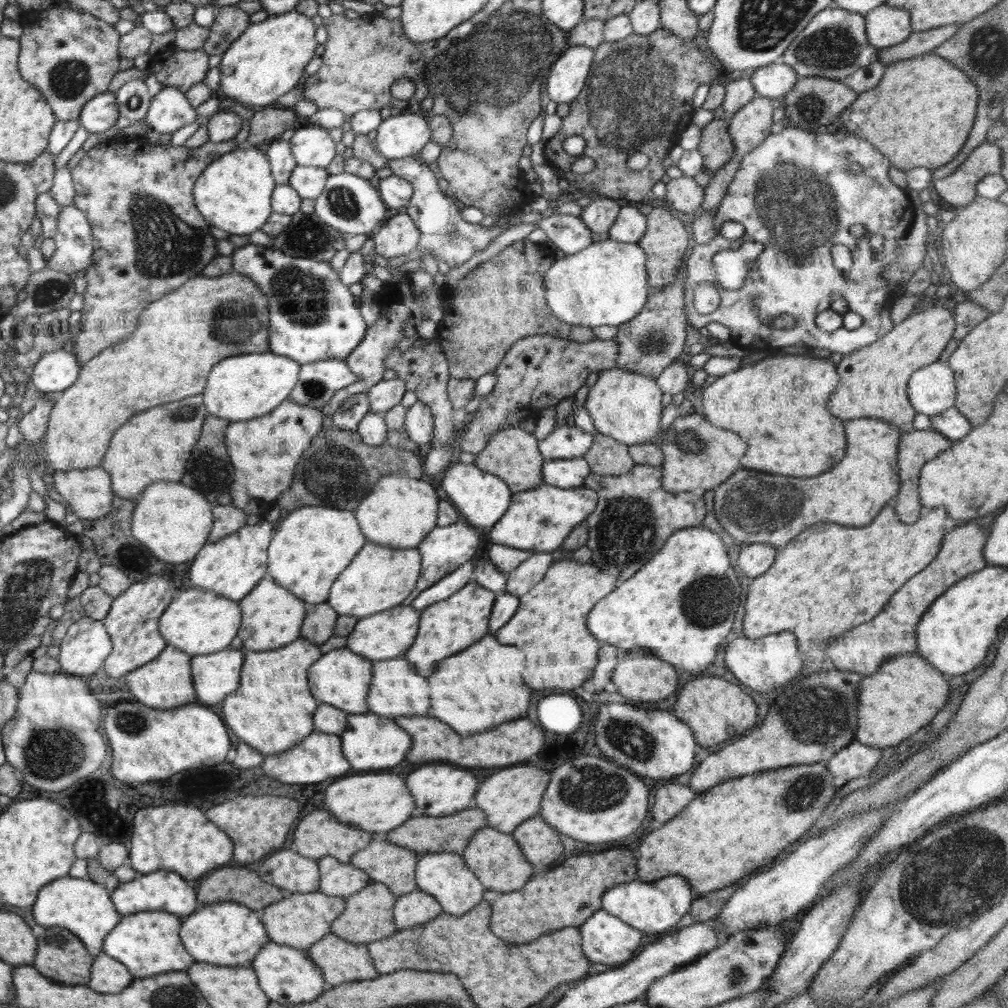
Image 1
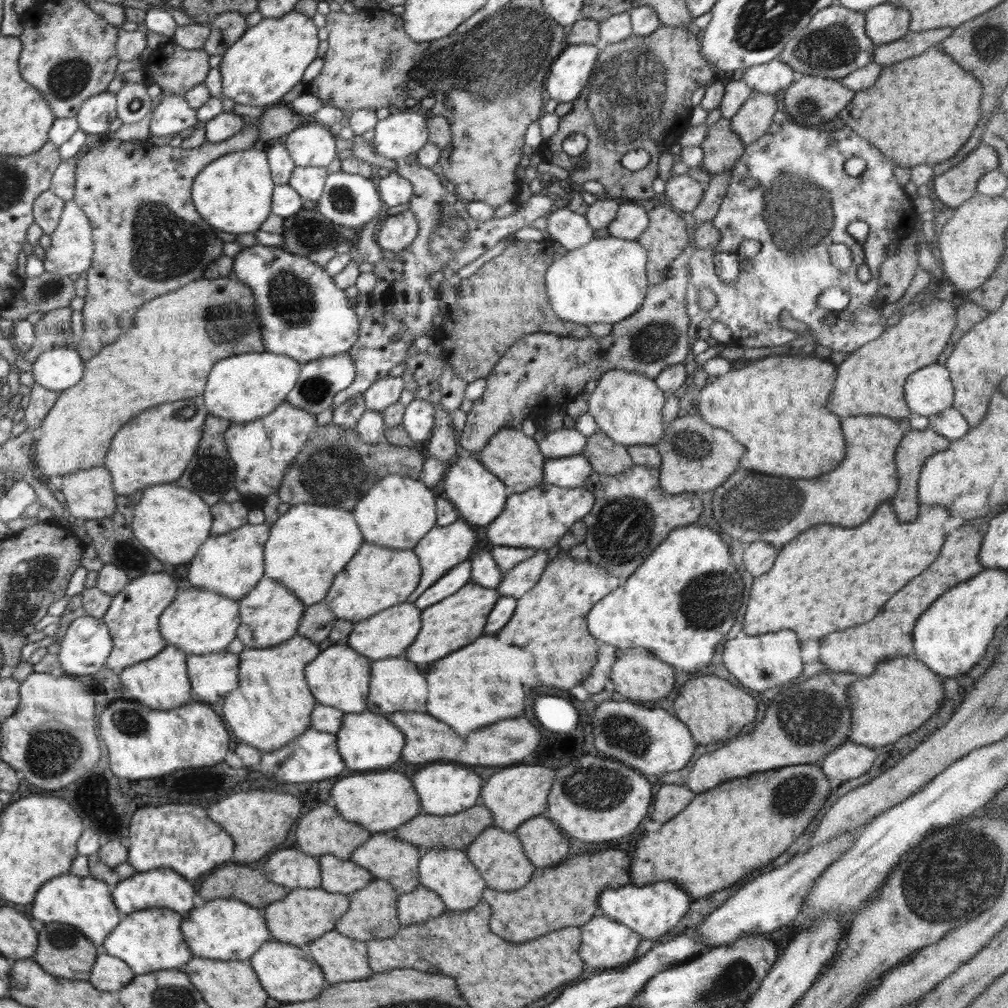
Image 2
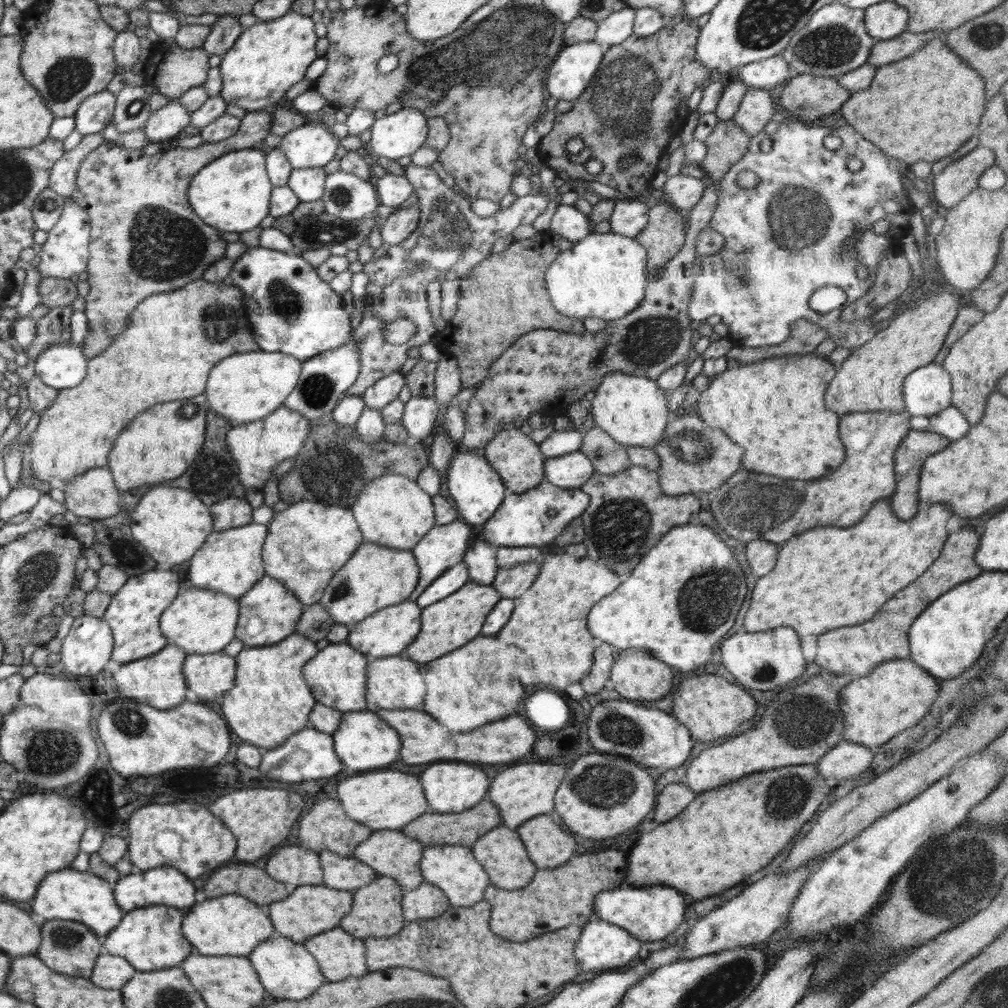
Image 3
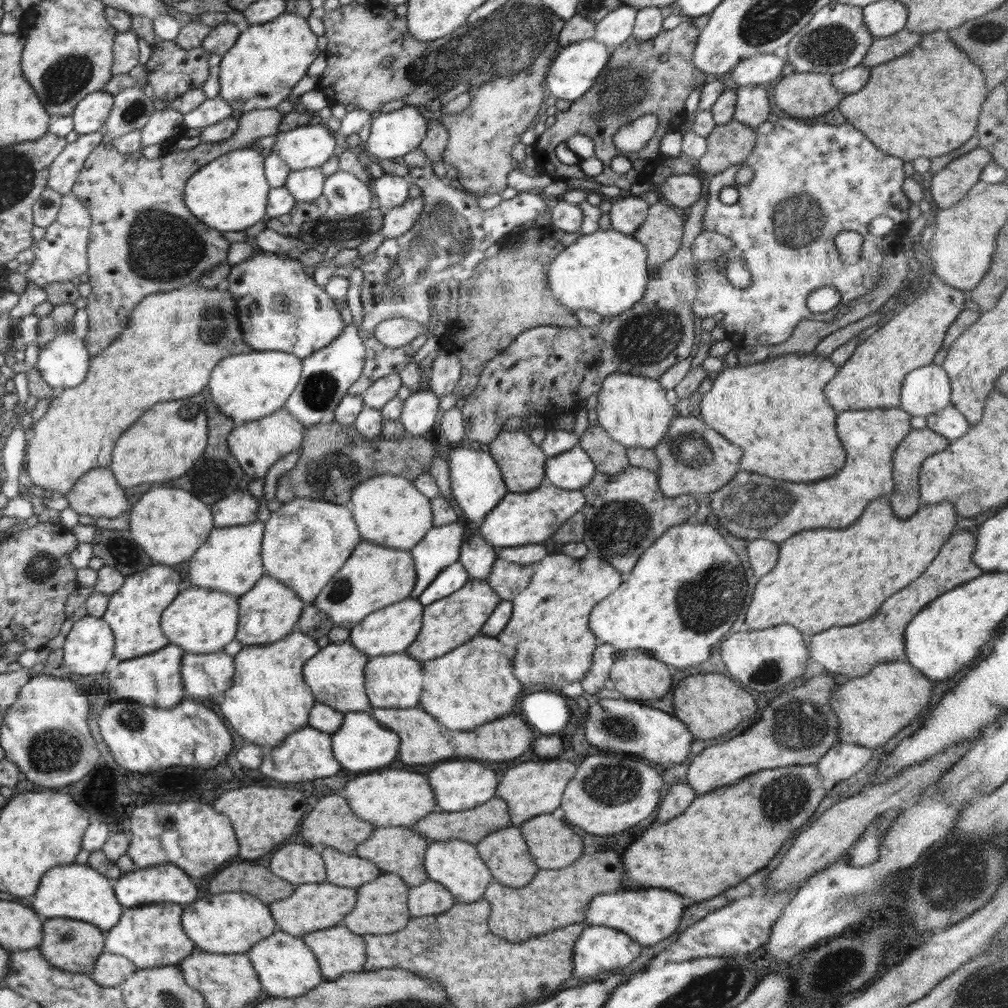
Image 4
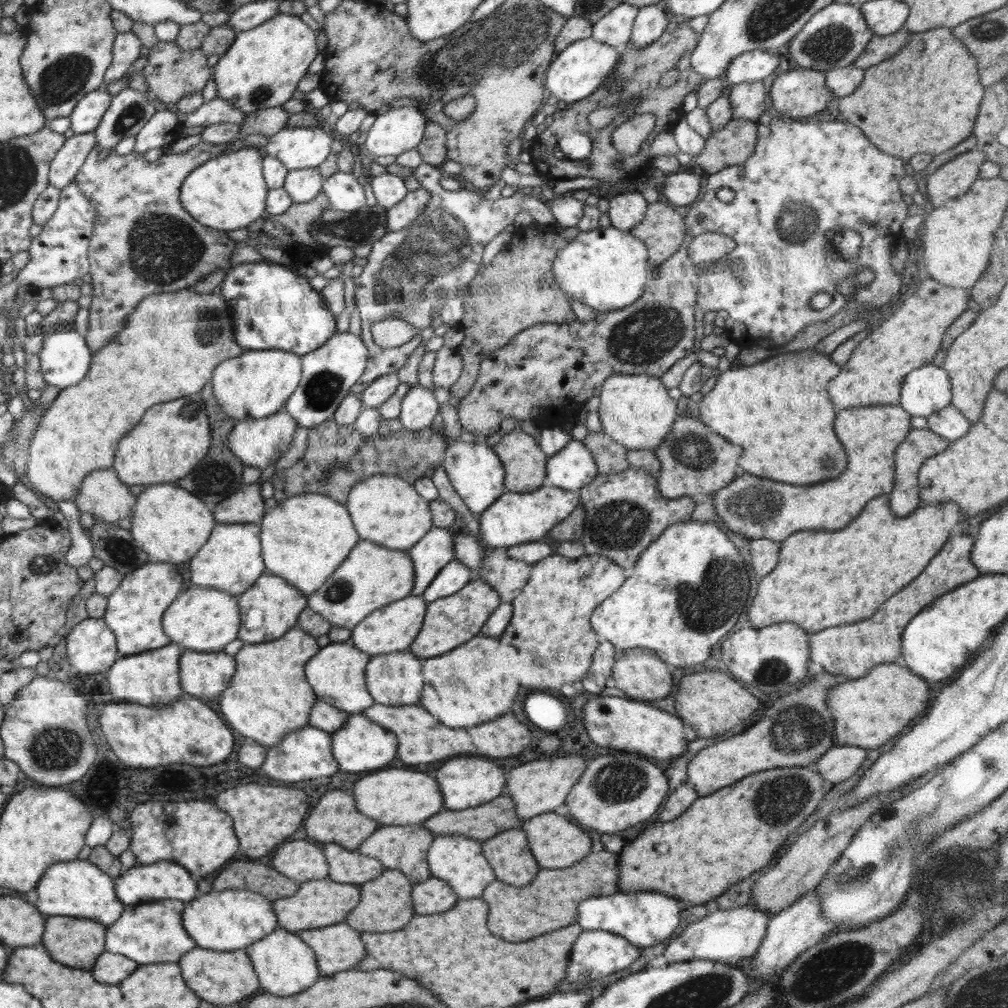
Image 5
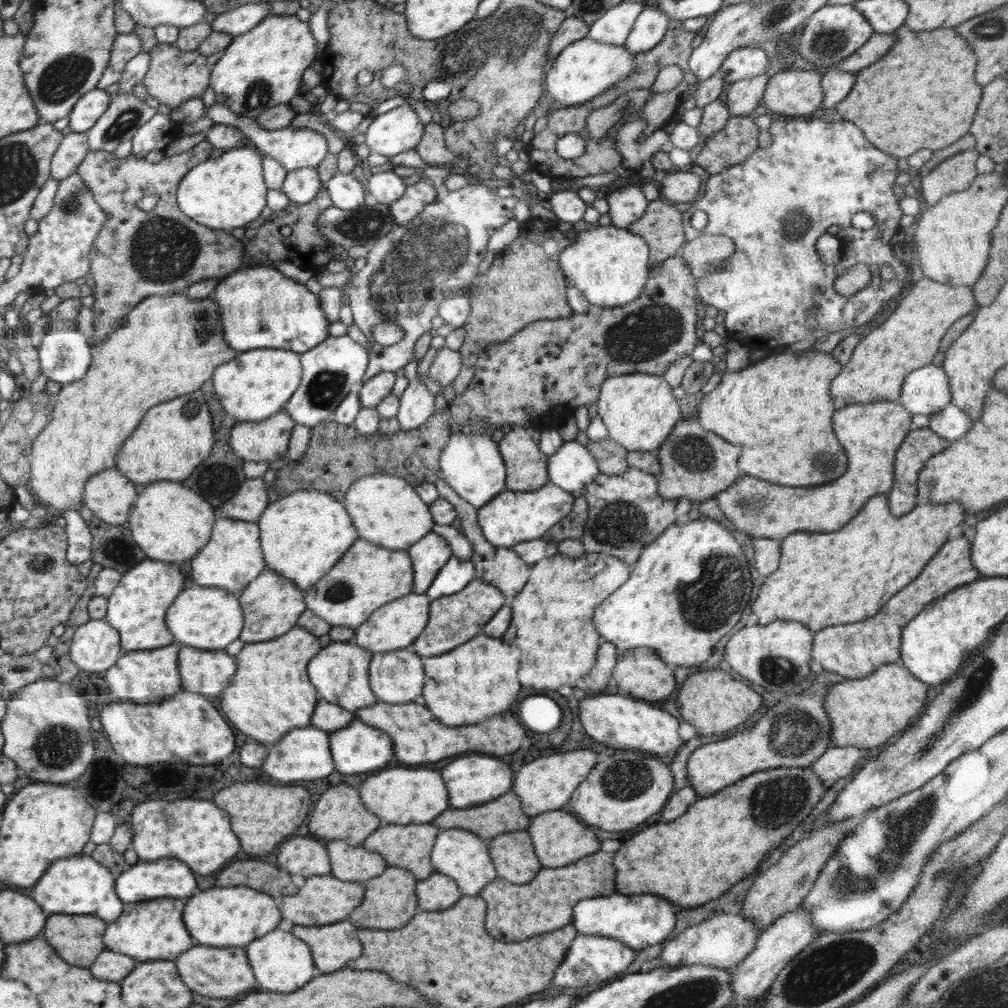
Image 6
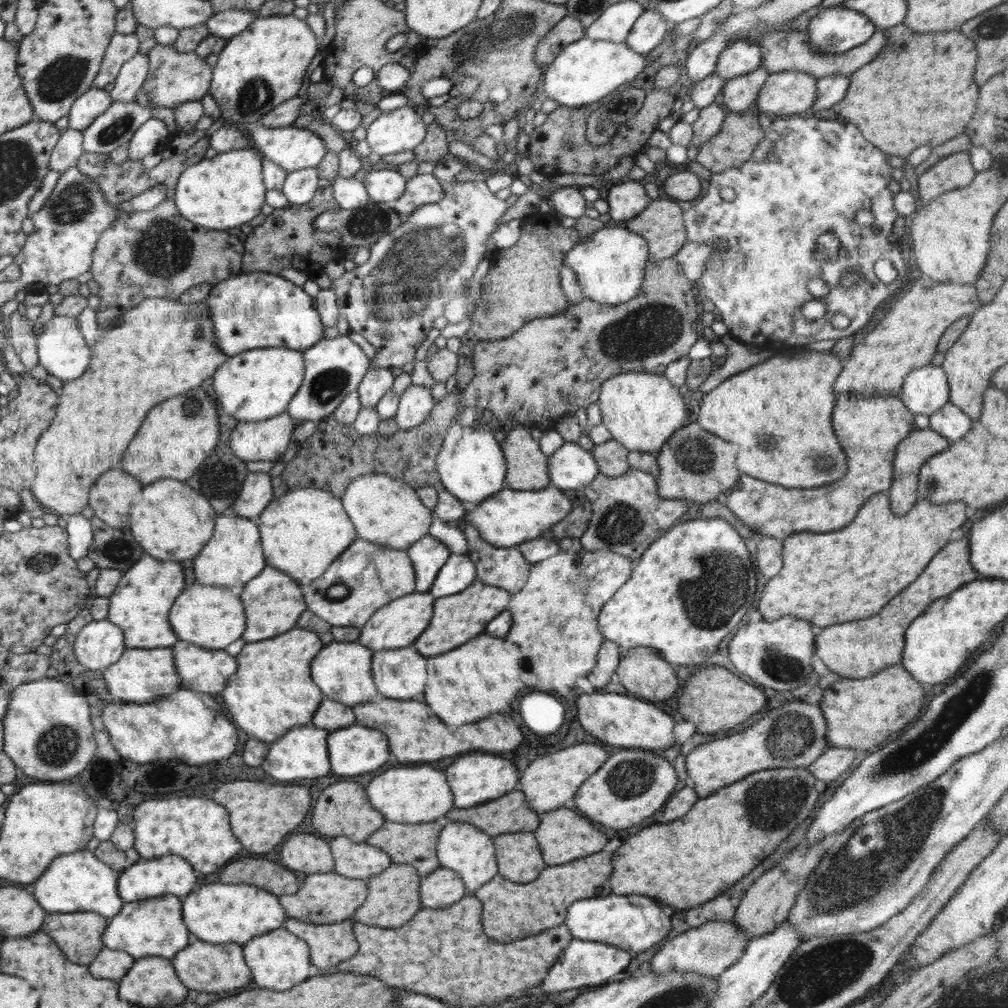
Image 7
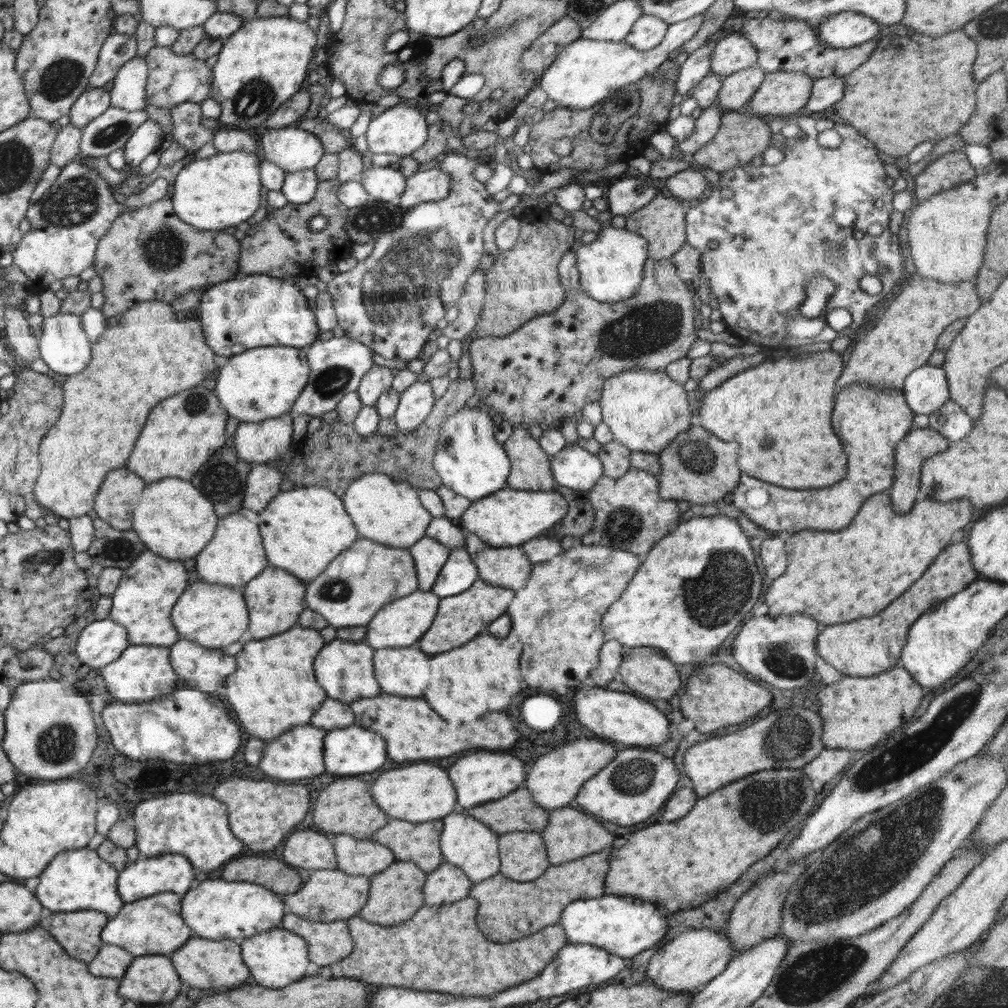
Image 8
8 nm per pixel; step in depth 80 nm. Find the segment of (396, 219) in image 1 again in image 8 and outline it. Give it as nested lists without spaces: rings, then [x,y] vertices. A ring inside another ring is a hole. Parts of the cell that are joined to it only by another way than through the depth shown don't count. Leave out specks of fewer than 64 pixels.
[[[432,168],[416,171],[406,179],[405,191],[397,199],[401,208],[409,210],[420,203],[435,203],[449,193],[449,176],[445,170]]]

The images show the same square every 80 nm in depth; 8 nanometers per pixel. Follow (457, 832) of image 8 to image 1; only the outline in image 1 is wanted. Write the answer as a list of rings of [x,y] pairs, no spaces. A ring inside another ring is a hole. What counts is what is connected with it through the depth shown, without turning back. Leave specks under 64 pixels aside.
[[[461,852],[425,853],[419,856],[415,868],[417,888],[431,894],[440,904],[446,914],[460,916],[472,910],[483,900],[485,893],[482,883],[466,866]]]

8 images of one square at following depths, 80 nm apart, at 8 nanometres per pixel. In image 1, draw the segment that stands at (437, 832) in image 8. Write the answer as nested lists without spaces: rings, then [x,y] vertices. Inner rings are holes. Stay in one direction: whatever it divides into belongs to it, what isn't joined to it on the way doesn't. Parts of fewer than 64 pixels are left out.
[[[384,838],[382,840],[372,839],[368,847],[365,847],[364,850],[360,850],[360,852],[352,855],[349,864],[368,873],[372,882],[385,884],[388,887],[388,890],[391,890],[392,894],[399,899],[401,896],[410,894],[417,889],[415,868],[419,856],[420,855],[416,852],[392,844]]]

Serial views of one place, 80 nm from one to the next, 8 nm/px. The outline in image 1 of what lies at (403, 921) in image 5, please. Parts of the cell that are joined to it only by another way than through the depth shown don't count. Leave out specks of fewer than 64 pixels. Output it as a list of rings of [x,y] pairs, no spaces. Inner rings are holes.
[[[370,882],[356,894],[344,898],[346,908],[331,924],[331,932],[336,936],[356,944],[376,942],[397,933],[394,922],[393,908],[397,898],[385,884]]]

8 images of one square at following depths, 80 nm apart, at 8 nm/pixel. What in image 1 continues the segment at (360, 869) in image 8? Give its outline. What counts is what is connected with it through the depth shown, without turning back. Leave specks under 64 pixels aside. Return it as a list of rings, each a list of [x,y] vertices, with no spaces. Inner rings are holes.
[[[324,856],[317,862],[319,863],[319,873],[322,876],[319,890],[323,891],[323,893],[328,896],[345,898],[352,894],[356,894],[356,892],[372,882],[371,878],[368,876],[368,873],[365,873],[364,870],[360,870],[349,863],[338,862],[334,857]]]

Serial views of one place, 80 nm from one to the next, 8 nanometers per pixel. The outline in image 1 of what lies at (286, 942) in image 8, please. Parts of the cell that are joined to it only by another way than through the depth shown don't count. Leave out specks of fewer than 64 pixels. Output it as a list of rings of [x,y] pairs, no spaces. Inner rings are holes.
[[[270,941],[259,950],[258,956],[250,964],[255,967],[261,988],[264,986],[264,990],[268,990],[268,998],[272,998],[278,1004],[292,1006],[312,1002],[324,992],[324,988],[327,988],[323,971],[306,949],[300,950]]]

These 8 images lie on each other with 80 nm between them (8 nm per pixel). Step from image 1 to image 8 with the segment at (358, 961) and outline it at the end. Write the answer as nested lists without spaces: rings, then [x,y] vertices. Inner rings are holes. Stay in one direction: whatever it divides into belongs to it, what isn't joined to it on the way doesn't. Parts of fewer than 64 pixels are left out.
[[[286,913],[280,928],[307,939],[311,945],[311,961],[325,968],[346,958],[355,945],[347,920],[312,922],[300,915]]]

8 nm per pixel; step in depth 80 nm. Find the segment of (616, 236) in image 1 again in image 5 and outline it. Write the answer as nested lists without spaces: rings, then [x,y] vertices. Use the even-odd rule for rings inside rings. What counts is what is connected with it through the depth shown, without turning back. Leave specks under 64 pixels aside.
[[[639,190],[614,194],[614,197],[609,199],[611,226],[629,232],[644,219],[648,205]]]

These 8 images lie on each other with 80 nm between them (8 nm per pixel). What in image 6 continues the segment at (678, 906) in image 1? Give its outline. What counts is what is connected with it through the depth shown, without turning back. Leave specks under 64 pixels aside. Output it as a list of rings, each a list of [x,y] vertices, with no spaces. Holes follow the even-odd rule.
[[[615,892],[598,898],[587,898],[577,902],[572,911],[572,924],[579,934],[600,935],[615,938],[635,951],[648,948],[670,937],[676,924],[674,906],[652,894],[620,894]]]

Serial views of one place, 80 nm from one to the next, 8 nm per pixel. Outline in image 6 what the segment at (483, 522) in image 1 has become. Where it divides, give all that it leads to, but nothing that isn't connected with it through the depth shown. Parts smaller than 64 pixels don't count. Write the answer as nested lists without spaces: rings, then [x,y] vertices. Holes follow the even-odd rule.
[[[467,428],[449,435],[446,448],[439,458],[440,476],[450,488],[477,509],[490,502],[500,491],[504,491],[506,469],[498,445],[492,440],[494,432],[473,434]]]

